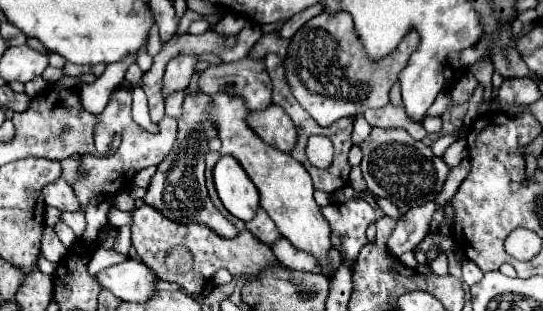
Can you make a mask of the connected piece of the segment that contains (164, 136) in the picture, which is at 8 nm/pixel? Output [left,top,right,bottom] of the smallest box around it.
[61,88,177,246]

